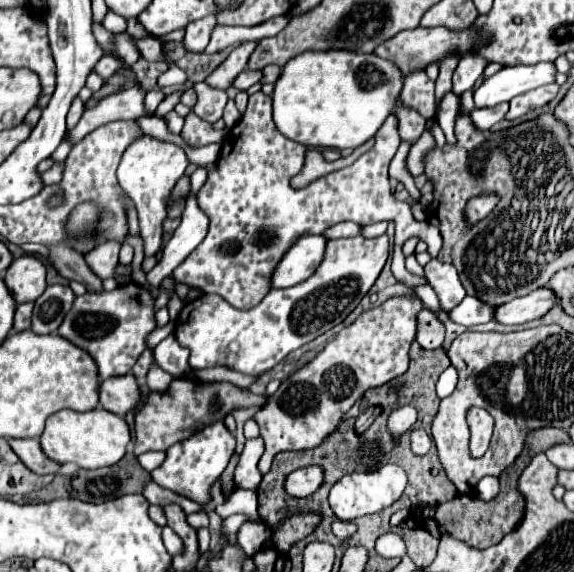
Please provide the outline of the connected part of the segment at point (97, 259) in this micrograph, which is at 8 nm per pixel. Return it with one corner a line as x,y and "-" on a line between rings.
105,242
105,246
97,246
91,252
85,254
85,262
89,268
99,276
99,278
117,278
119,284
129,282
129,278
119,278
115,276
115,264
119,256
119,244
117,242

